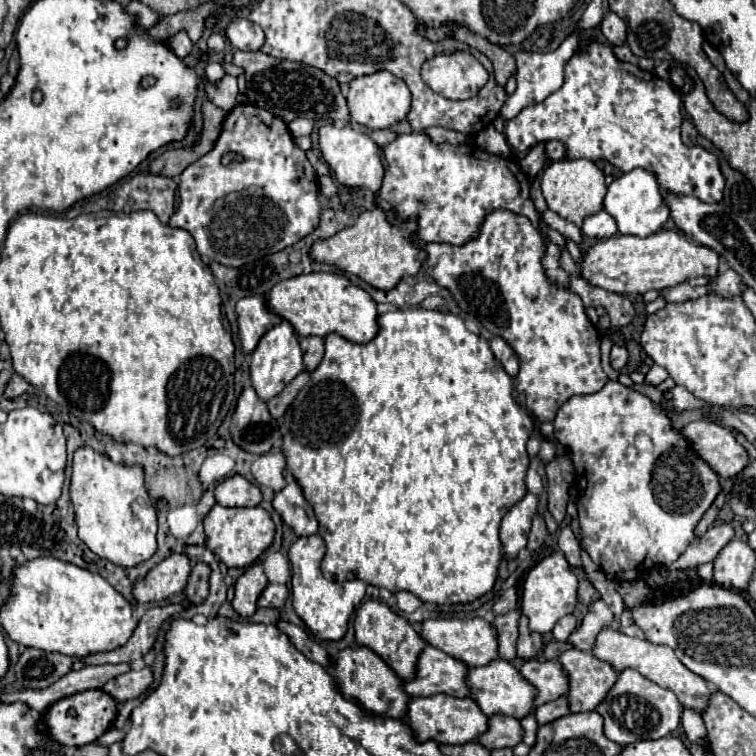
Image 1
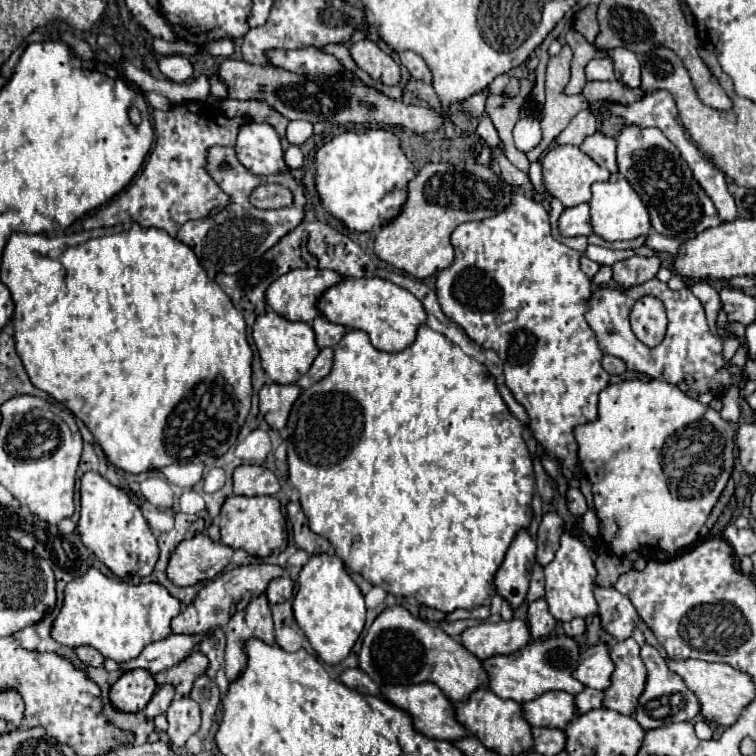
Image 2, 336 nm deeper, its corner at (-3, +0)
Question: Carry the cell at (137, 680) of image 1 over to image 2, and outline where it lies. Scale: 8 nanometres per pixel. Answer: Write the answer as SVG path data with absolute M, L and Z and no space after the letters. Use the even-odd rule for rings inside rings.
M191 652L185 660L155 674L153 678L157 682L157 688L169 684L175 688L175 694L181 698L181 696L187 696L191 692L193 680L205 672L207 664L209 664L209 660L201 652Z

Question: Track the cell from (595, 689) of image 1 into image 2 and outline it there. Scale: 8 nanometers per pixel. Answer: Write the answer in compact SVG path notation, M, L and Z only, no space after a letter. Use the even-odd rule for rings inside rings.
M633 638L615 642L609 648L613 660L613 674L609 688L603 690L603 706L619 714L633 714L637 694L645 688L645 666L639 658L639 644Z

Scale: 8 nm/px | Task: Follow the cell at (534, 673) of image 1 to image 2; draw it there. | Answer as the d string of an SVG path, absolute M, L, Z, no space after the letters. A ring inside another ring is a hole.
M597 644L581 652L577 668L573 670L573 678L577 678L583 686L605 690L605 686L609 686L611 672L613 662L609 658L609 648L605 644Z

